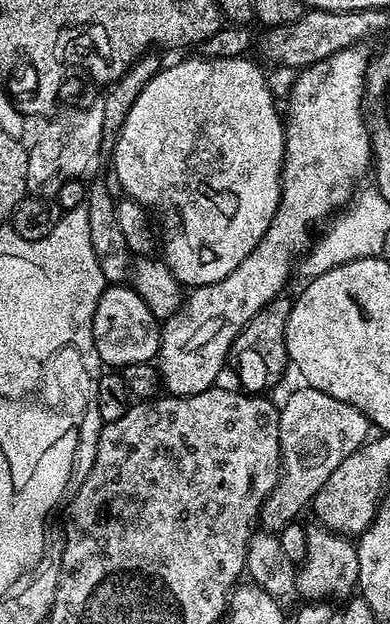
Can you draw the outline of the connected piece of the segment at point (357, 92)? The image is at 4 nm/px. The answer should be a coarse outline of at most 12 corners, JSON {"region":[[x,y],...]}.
{"region":[[370,55],[299,72],[280,204],[221,283],[163,320],[169,396],[209,391],[374,163]]}

